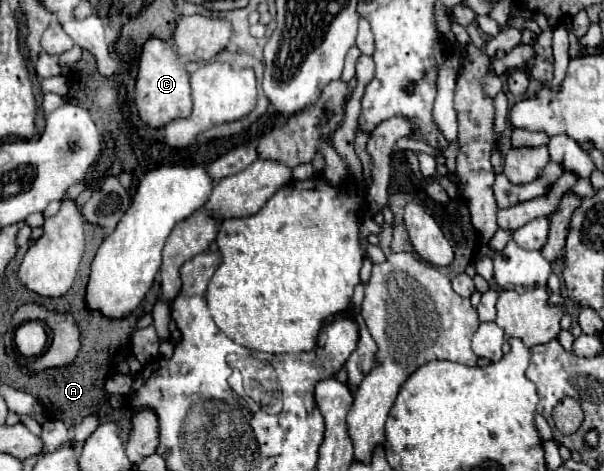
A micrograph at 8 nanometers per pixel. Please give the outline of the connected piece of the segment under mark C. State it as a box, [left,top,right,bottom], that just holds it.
[136,37,192,127]

